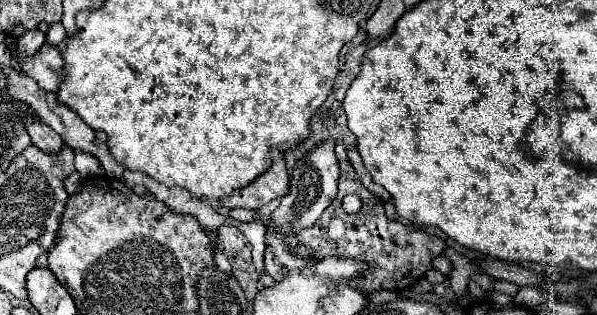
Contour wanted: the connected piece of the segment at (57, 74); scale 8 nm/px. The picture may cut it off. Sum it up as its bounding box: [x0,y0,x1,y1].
[18,44,64,92]

